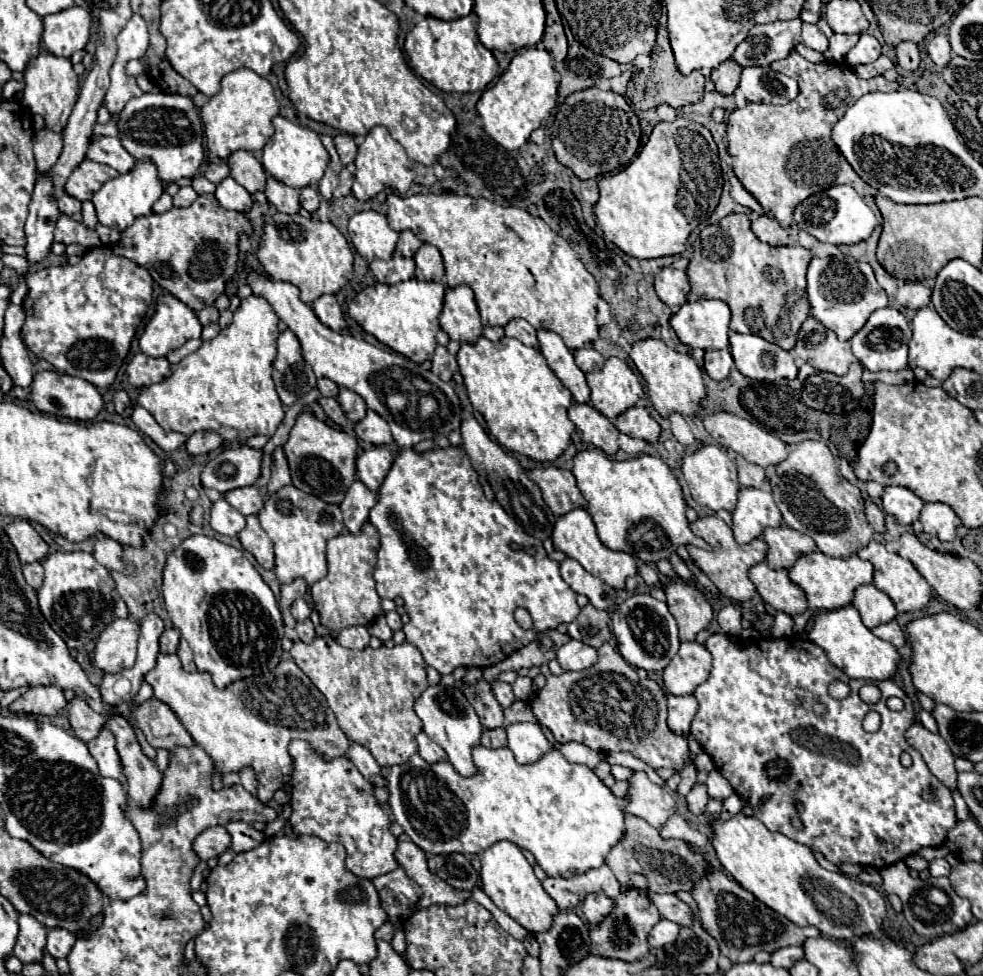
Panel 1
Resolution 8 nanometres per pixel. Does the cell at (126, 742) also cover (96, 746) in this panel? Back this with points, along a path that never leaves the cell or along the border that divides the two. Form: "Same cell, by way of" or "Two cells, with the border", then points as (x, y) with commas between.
Two cells, with the border (106, 728), (115, 736), (115, 747), (123, 766), (123, 773), (127, 778), (125, 785)

